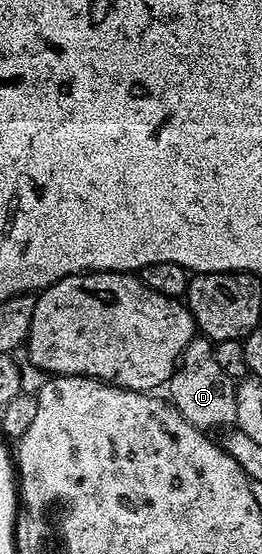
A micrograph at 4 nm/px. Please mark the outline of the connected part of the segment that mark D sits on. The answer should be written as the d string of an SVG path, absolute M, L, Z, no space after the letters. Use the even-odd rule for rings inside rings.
M203 335L193 336L190 344L173 371L166 386L167 396L176 410L194 427L205 431L223 430L236 425L236 386L237 382L218 364L213 342Z

